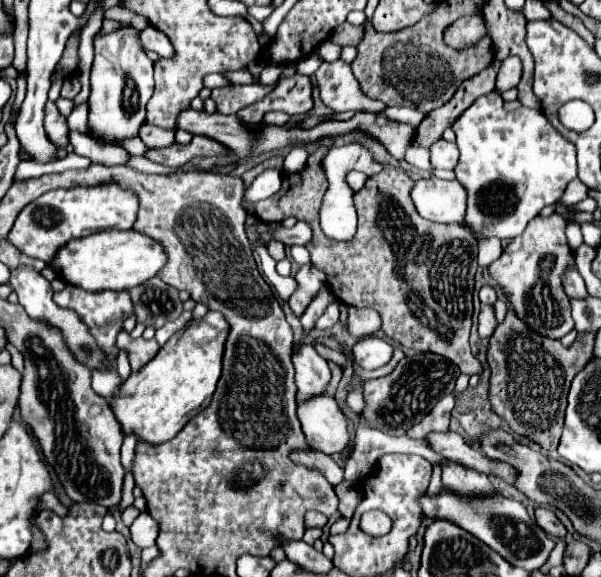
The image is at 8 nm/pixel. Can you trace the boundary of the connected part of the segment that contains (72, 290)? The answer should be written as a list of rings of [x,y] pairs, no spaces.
[[[67,284],[61,292],[55,292],[53,298],[59,306],[75,310],[79,314],[81,322],[85,322],[87,328],[91,330],[91,334],[95,334],[95,338],[99,340],[99,346],[103,346],[103,350],[111,350],[111,354],[115,354],[115,356],[119,354],[119,348],[115,346],[115,338],[123,330],[123,322],[133,314],[133,302],[129,298],[129,292],[111,292],[111,290],[89,292],[79,286]]]

